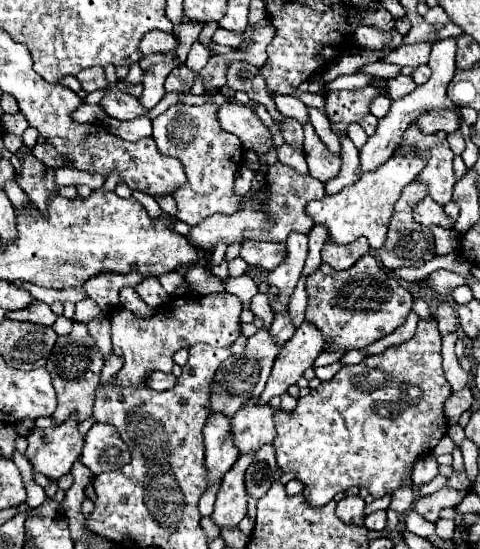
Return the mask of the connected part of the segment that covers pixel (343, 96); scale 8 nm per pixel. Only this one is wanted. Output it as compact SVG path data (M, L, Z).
M378 78L360 90L330 90L324 94L324 112L336 136L346 136L352 122L362 122L370 114L374 98L382 96L386 78Z

